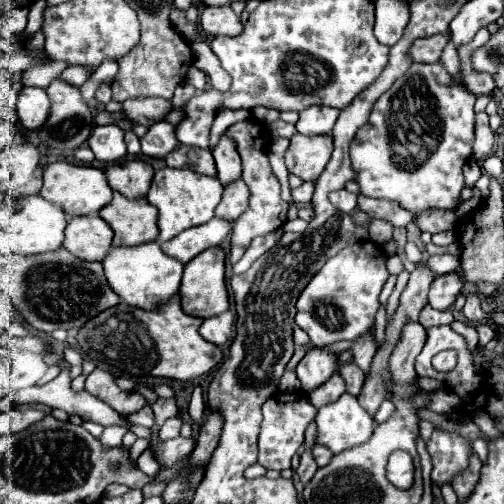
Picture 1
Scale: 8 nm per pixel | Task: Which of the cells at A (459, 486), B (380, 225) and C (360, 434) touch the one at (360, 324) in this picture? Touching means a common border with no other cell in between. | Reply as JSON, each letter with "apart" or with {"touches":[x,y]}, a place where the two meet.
{"A":"apart","B":{"touches":[374,242]},"C":"apart"}

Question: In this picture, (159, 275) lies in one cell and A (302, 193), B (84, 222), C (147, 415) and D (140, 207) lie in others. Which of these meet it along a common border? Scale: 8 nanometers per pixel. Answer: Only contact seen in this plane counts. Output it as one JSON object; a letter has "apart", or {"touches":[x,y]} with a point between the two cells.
{"A":"apart","B":{"touches":[107,254]},"C":"apart","D":{"touches":[134,245]}}

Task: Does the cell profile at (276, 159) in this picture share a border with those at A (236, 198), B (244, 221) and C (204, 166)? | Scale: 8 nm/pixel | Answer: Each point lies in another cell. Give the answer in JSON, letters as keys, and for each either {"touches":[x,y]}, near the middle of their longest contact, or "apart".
{"A":"apart","B":{"touches":[274,174]},"C":"apart"}

